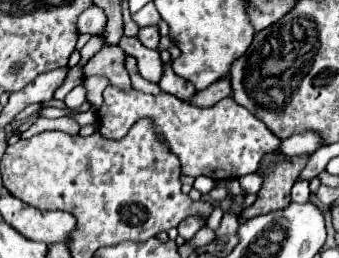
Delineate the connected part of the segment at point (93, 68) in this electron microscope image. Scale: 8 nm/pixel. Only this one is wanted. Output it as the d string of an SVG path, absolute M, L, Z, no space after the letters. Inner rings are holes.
M106 44L102 46L102 50L98 54L94 54L84 66L82 66L82 76L104 76L108 78L110 86L114 88L122 88L122 90L132 90L130 84L130 76L126 72L126 53L118 46Z

